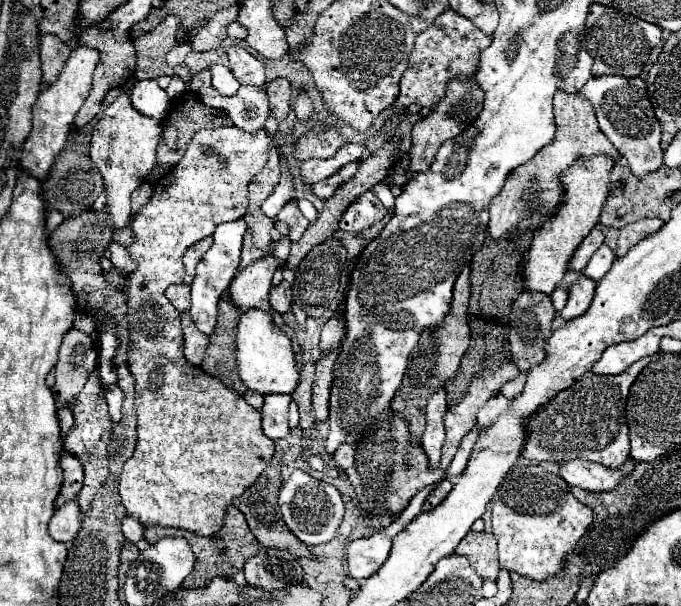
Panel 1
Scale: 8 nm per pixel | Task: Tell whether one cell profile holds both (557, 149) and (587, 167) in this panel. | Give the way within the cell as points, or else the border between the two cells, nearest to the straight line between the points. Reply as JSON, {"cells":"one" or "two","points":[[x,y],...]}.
{"cells":"two","points":[[556,212],[564,203],[565,192],[562,178],[570,166],[575,165],[580,158],[591,158],[592,156],[599,155],[609,156],[615,164]]}

